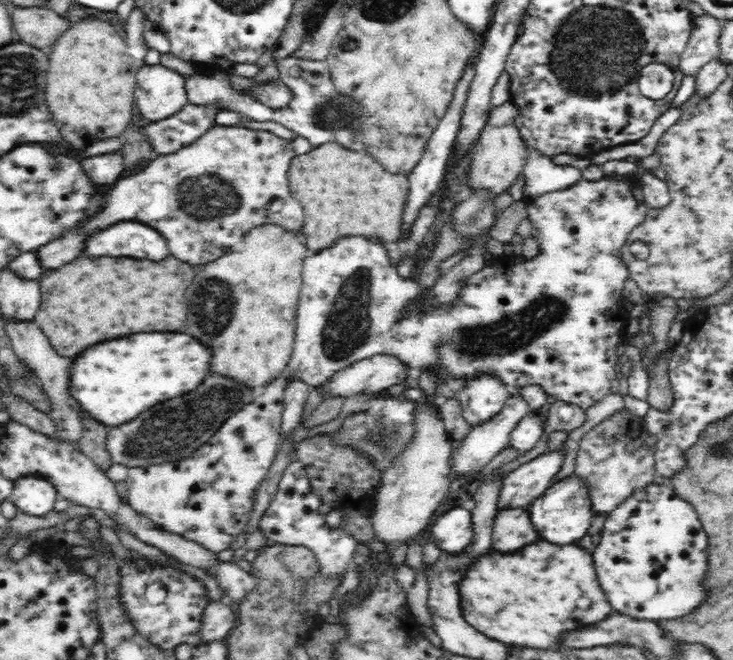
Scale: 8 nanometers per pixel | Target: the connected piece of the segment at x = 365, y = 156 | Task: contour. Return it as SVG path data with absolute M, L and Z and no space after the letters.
M326 141L312 146L308 152L294 153L288 164L286 178L293 197L302 205L301 231L306 236L305 242L310 252L317 251L334 242L336 238L348 234L381 236L388 244L394 244L398 240L401 208L409 189L409 180L406 174L389 172L385 165L370 152L354 152L342 148L338 143Z

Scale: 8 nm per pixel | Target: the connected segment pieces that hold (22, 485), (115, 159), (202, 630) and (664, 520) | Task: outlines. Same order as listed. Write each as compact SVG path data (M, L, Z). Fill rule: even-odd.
M26 476L13 483L14 488L9 500L17 506L20 516L44 518L54 511L60 496L48 480Z
M122 154L79 157L80 169L91 182L93 192L109 191L121 176Z
M208 601L208 604L200 612L199 623L196 629L196 637L200 644L213 641L222 642L228 631L231 629L235 619L233 606L214 601Z
M658 481L642 485L608 513L604 526L602 542L594 550L594 564L604 594L616 612L624 612L632 619L676 620L692 615L711 600L712 590L707 586L710 567L708 534L694 505L678 495L674 487Z

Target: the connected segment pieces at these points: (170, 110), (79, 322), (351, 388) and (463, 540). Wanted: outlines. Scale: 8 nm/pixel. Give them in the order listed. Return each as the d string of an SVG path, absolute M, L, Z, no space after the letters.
M143 65L135 74L133 100L136 121L157 122L182 110L188 100L182 75L158 65Z
M78 256L40 280L42 306L36 314L36 324L44 330L54 350L70 358L108 338L182 328L188 312L182 292L192 278L190 264L176 258L150 264L134 258Z
M376 355L355 360L348 366L334 370L328 378L313 387L322 398L350 398L356 394L389 388L404 380L408 374L405 366L391 356Z
M454 507L438 517L431 530L431 541L443 552L458 554L470 546L474 531L471 511L465 507Z

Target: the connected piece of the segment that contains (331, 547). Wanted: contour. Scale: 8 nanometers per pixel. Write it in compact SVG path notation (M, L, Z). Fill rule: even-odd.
M298 458L292 459L284 468L268 509L260 516L258 532L264 536L267 544L284 543L312 549L318 561L322 563L325 574L348 572L348 564L352 561L352 555L360 540L350 533L349 528L344 526L332 528L326 524L326 515L320 512L324 500L314 489L312 479L307 472L307 467Z

